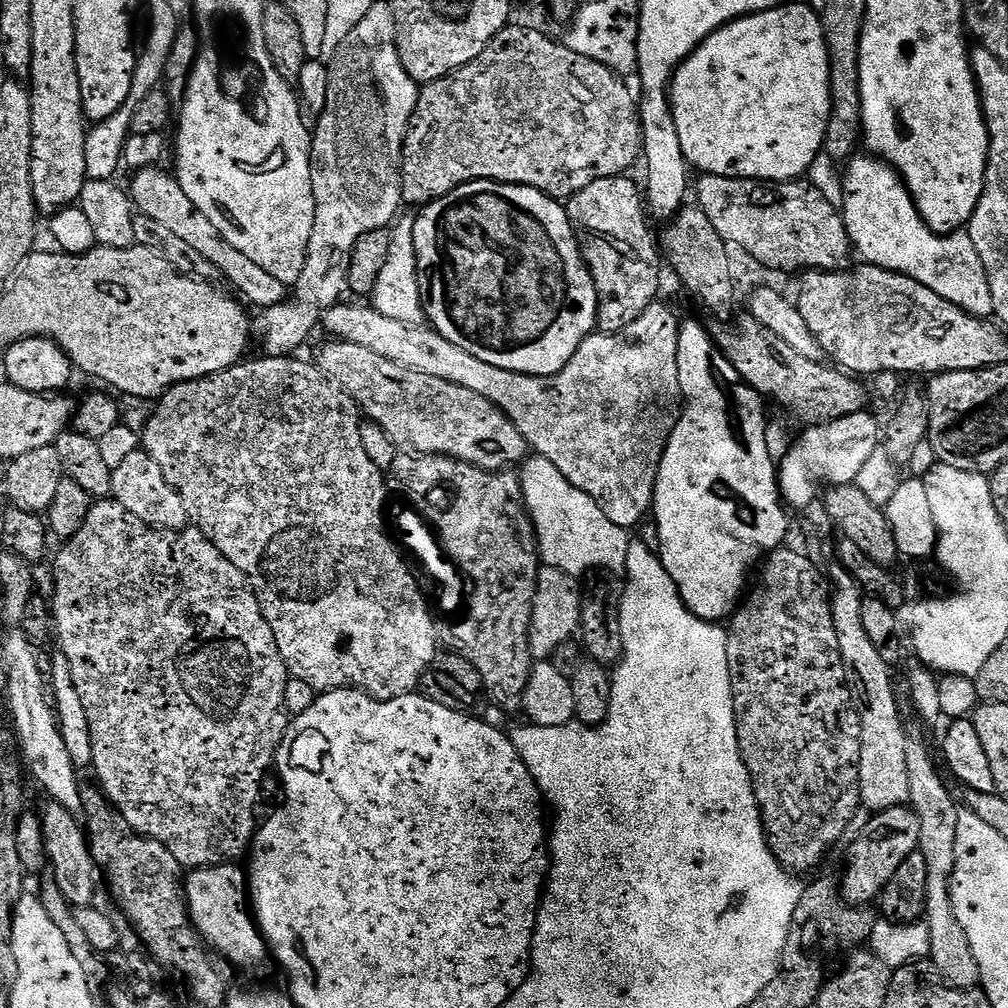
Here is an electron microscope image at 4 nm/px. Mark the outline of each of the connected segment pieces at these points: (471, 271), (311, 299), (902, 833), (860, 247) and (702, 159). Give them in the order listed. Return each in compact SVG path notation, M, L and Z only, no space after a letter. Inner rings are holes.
M471 180L461 188L451 192L449 196L427 205L420 217L415 217L414 246L418 262L418 286L424 303L424 315L427 323L442 338L454 342L454 346L462 346L466 354L474 354L482 362L490 362L490 366L502 366L502 370L521 372L527 376L553 376L558 374L570 358L582 346L588 336L593 335L596 323L596 287L592 276L588 273L588 265L584 263L584 255L580 253L580 242L568 218L565 205L559 200L540 192L536 188L527 188L524 184L498 184L494 180Z
M374 2L370 14L350 30L346 42L331 57L331 99L336 104L336 144L317 147L314 152L312 185L316 199L314 230L310 234L310 246L306 250L306 262L302 274L294 286L293 302L277 308L266 308L259 313L258 332L264 335L264 352L269 356L292 356L308 340L308 335L323 321L324 314L335 304L341 303L348 292L348 263L358 238L372 230L388 228L401 215L400 204L404 198L404 143L416 115L416 103L420 100L420 88L406 74L400 57L400 45L396 31L396 19L387 2Z
M911 807L891 808L885 812L875 813L872 821L856 836L856 841L848 848L848 865L842 876L842 891L847 904L868 906L879 901L886 882L906 862L911 852L920 846L920 827L918 814L912 812ZM872 900L872 901L871 901Z
M860 154L847 168L843 177L846 195L842 215L855 255L857 252L863 263L909 276L922 282L922 286L930 286L934 294L946 298L946 302L954 302L954 306L972 316L991 317L994 298L990 298L990 282L967 231L957 230L951 234L934 231L920 217L903 176L887 160L875 154Z
M781 3L779 8L771 8L765 12L754 12L750 16L741 16L739 20L731 20L724 27L719 28L714 34L710 34L704 41L694 49L687 58L682 61L679 68L676 69L670 85L670 99L672 102L672 113L674 114L674 122L678 126L678 138L682 138L682 150L686 154L689 165L693 169L699 170L701 173L710 176L729 176L730 178L742 178L743 180L762 180L765 182L783 182L786 180L799 180L809 171L813 162L822 156L826 148L828 139L828 123L832 120L832 57L828 52L828 42L824 33L824 21L821 13L816 12L813 8L808 7L807 3L788 4Z

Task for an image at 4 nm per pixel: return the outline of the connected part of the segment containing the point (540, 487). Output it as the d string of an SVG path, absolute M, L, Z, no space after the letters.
M529 455L522 465L519 478L524 488L524 507L532 518L540 558L545 565L557 567L577 578L593 570L603 570L608 574L623 573L630 543L629 529L614 526L614 522L598 510L598 502L582 494L582 490L570 483L558 466L546 458Z

